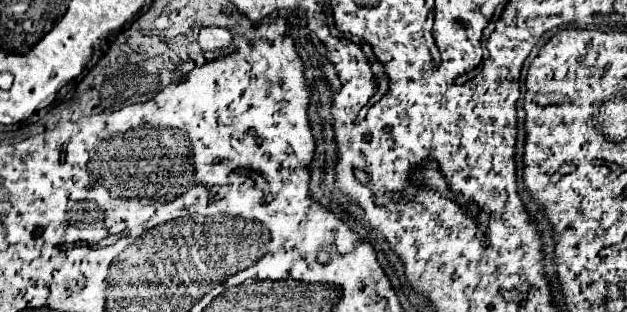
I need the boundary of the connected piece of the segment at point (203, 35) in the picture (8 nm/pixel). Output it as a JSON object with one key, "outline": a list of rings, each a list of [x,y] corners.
{"outline":[[[205,27],[205,29],[201,29],[197,43],[201,45],[203,51],[213,53],[213,51],[227,49],[227,47],[233,43],[233,37],[231,37],[231,33],[229,33],[227,29],[223,29],[223,27]]]}

